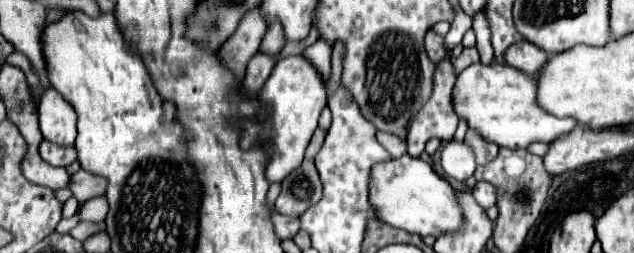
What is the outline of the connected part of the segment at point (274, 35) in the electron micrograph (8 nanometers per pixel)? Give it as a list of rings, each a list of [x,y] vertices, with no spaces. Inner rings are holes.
[[[274,24],[274,26],[270,26],[266,30],[262,46],[260,46],[260,52],[264,52],[264,54],[278,54],[284,44],[286,42],[284,42],[284,34],[282,34],[282,26]]]

